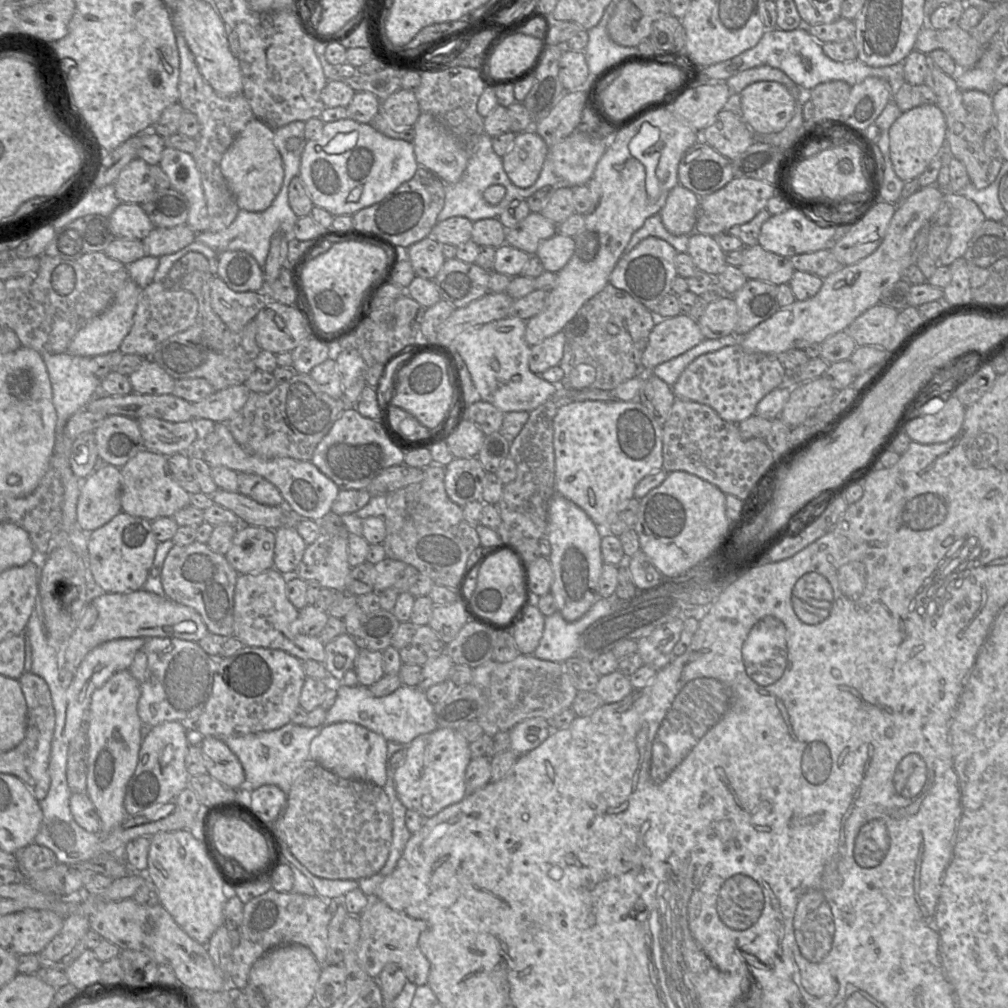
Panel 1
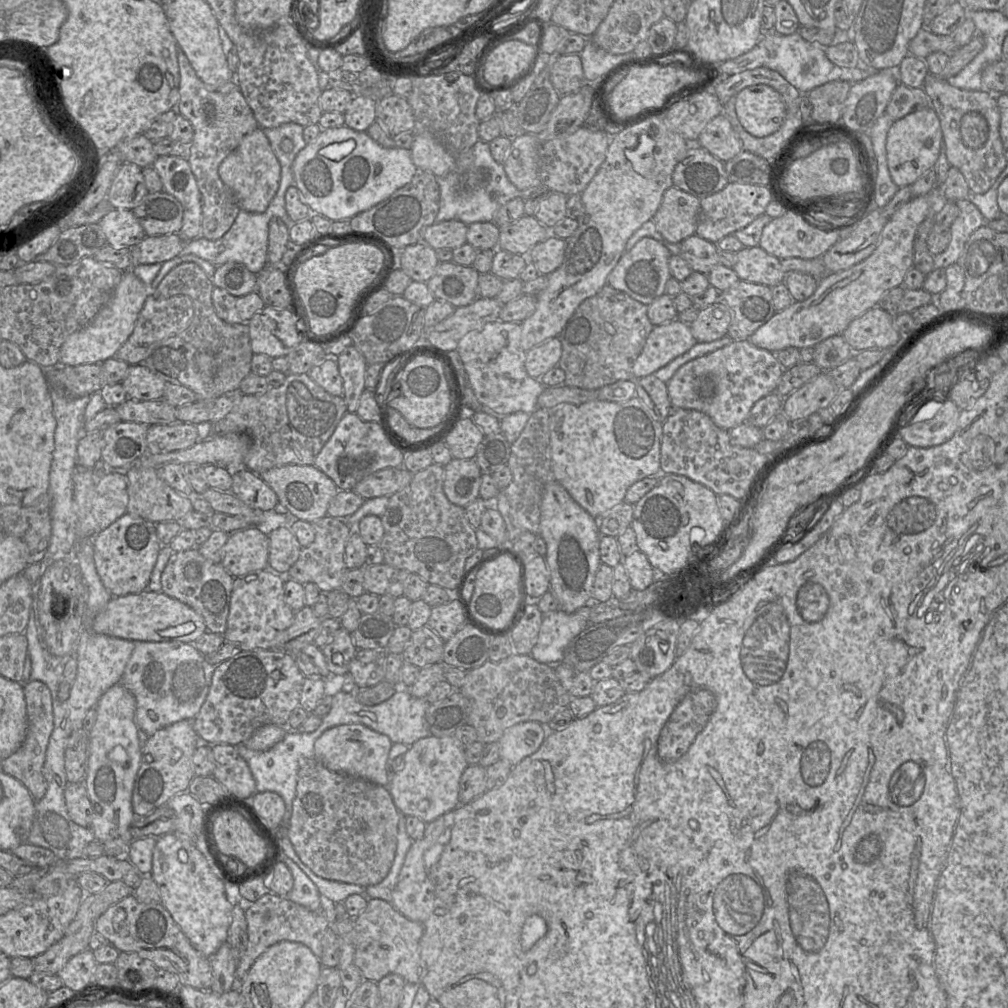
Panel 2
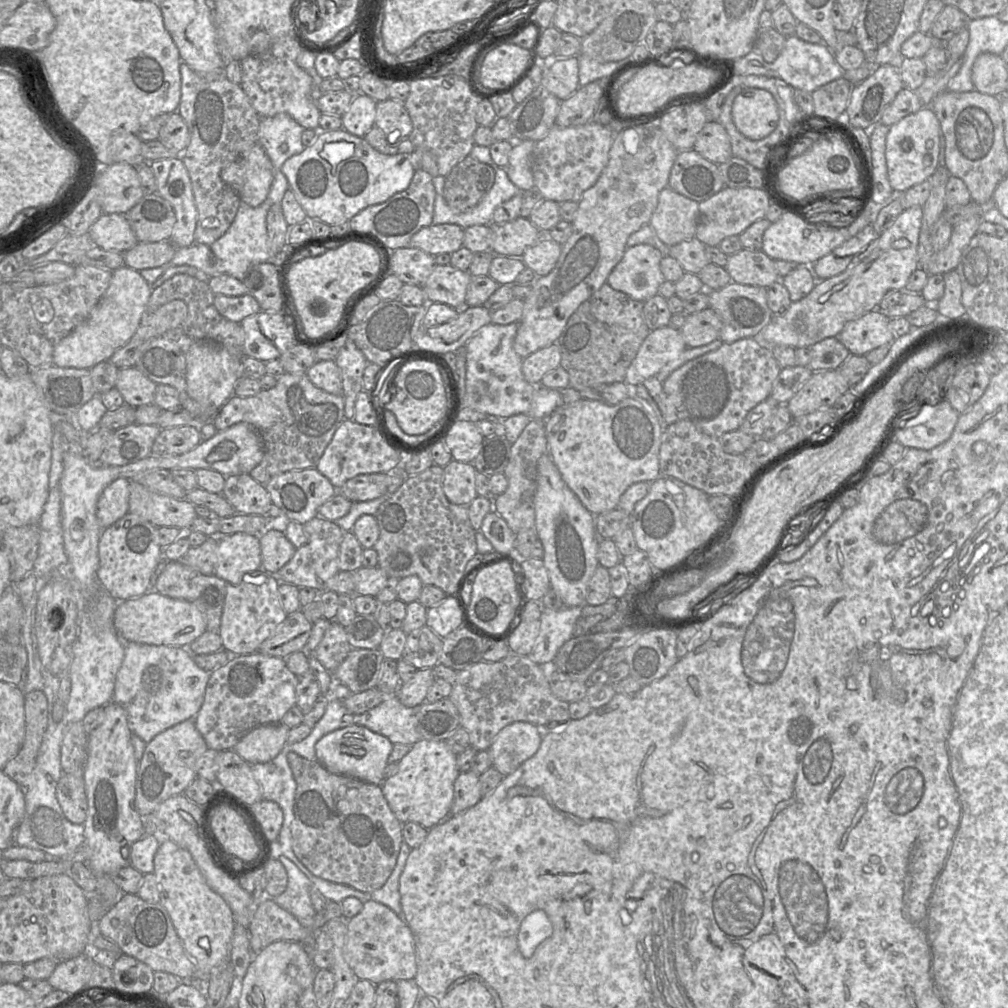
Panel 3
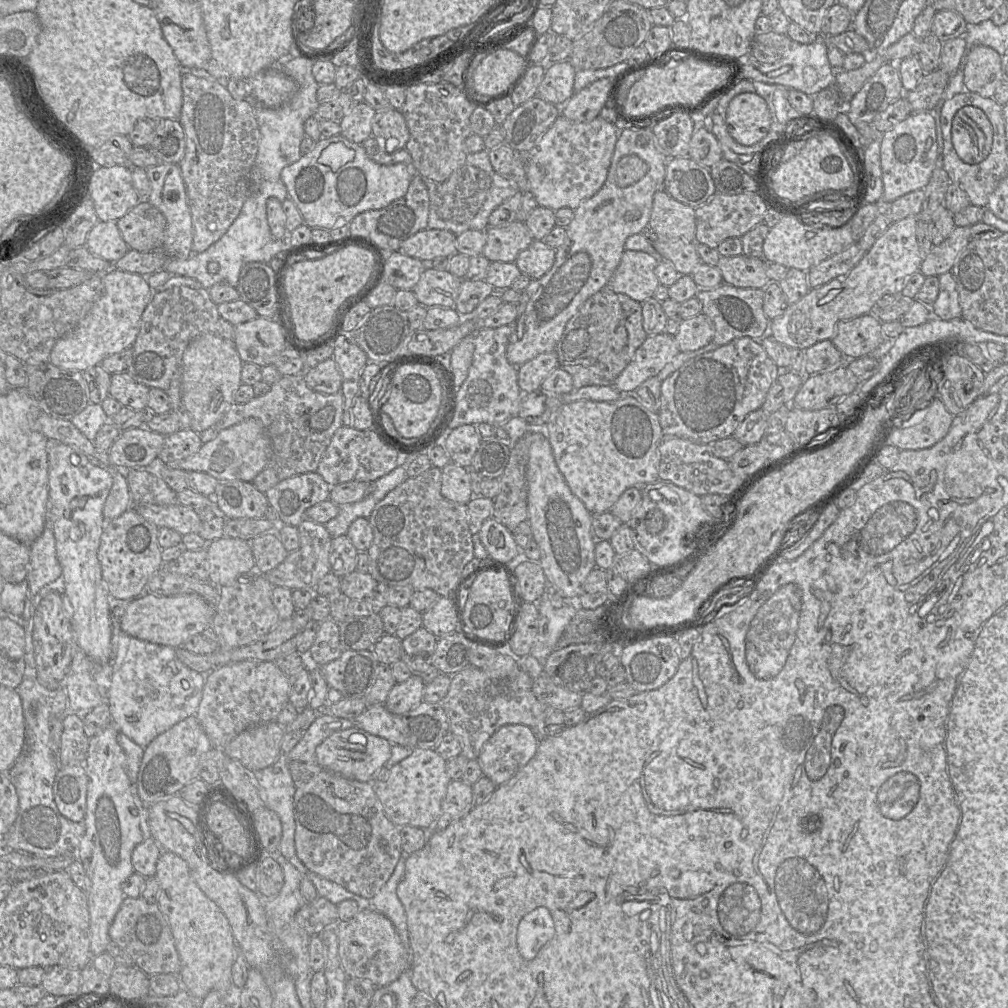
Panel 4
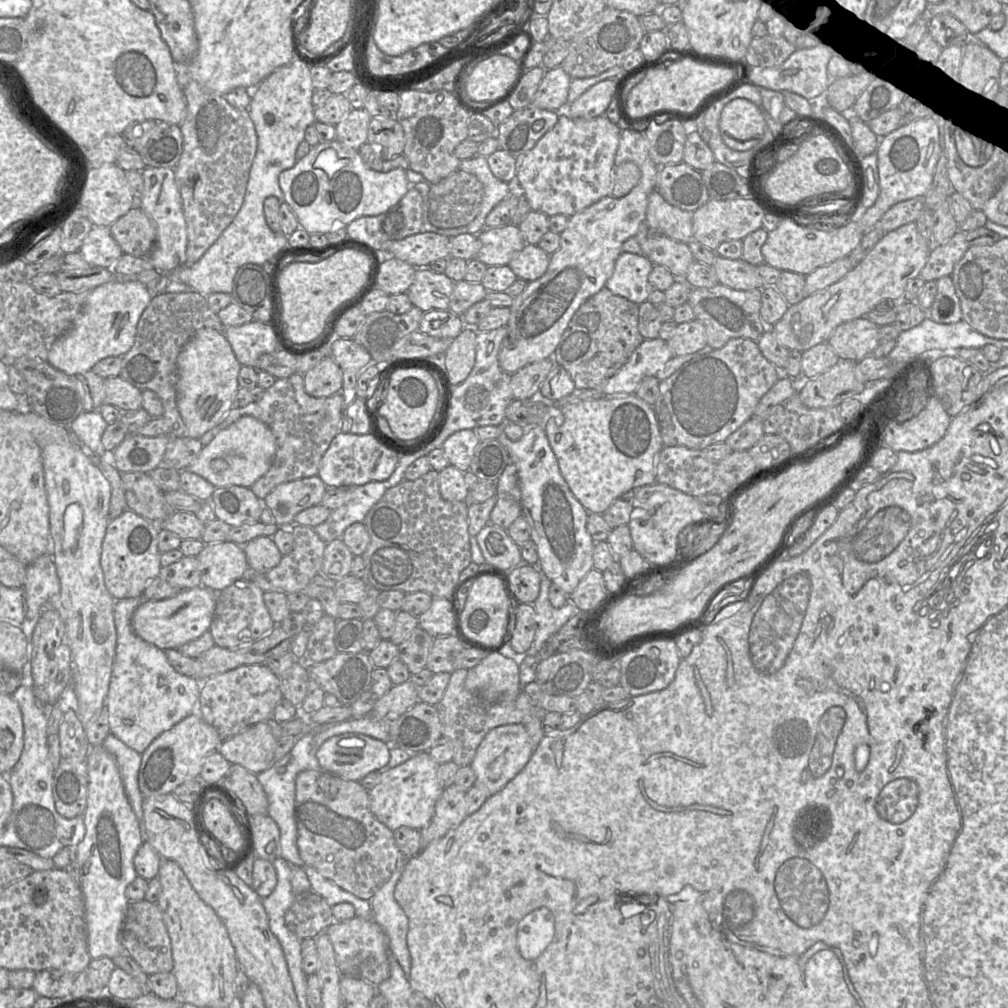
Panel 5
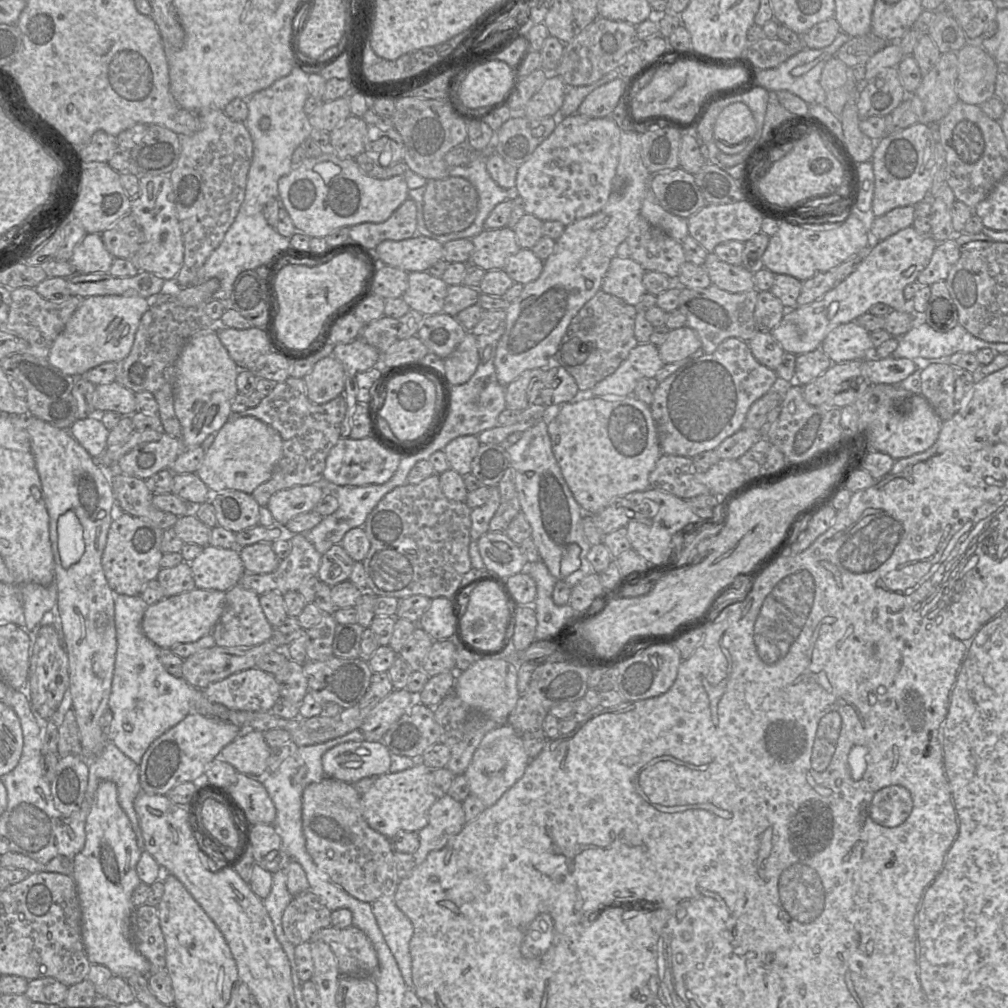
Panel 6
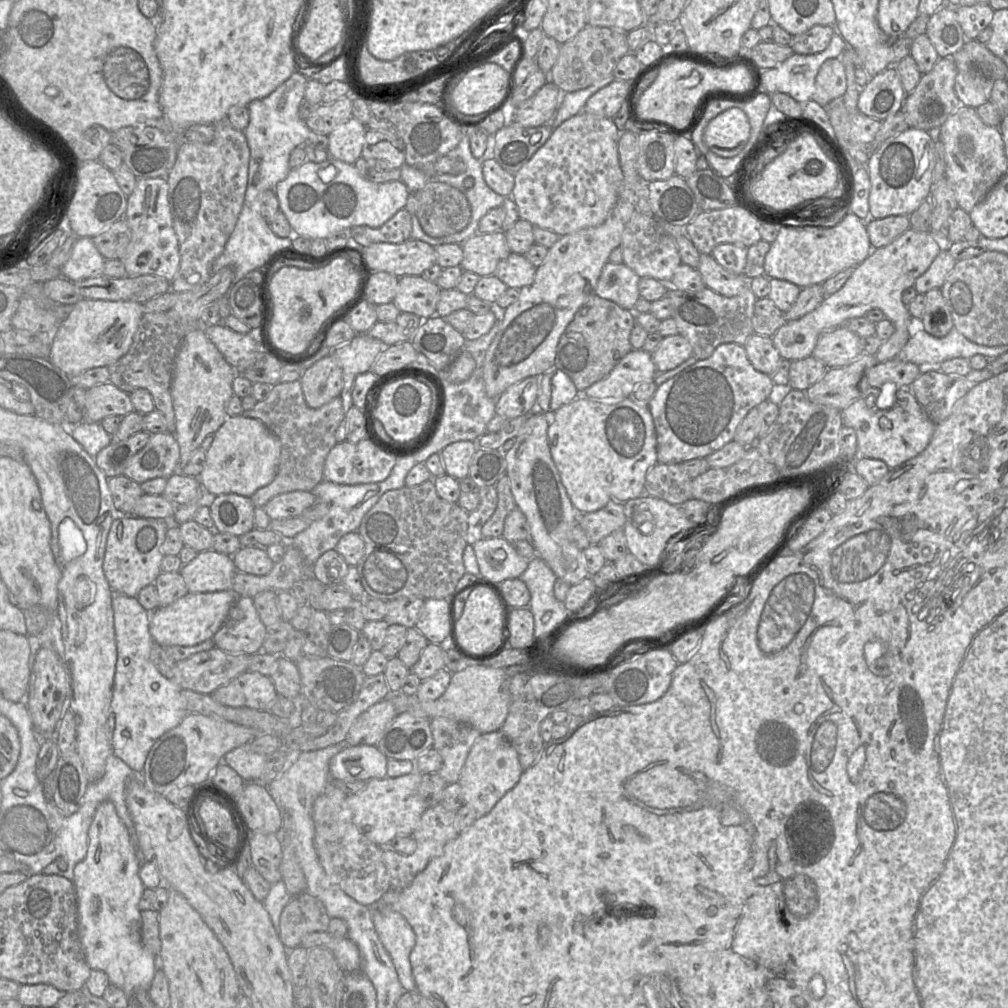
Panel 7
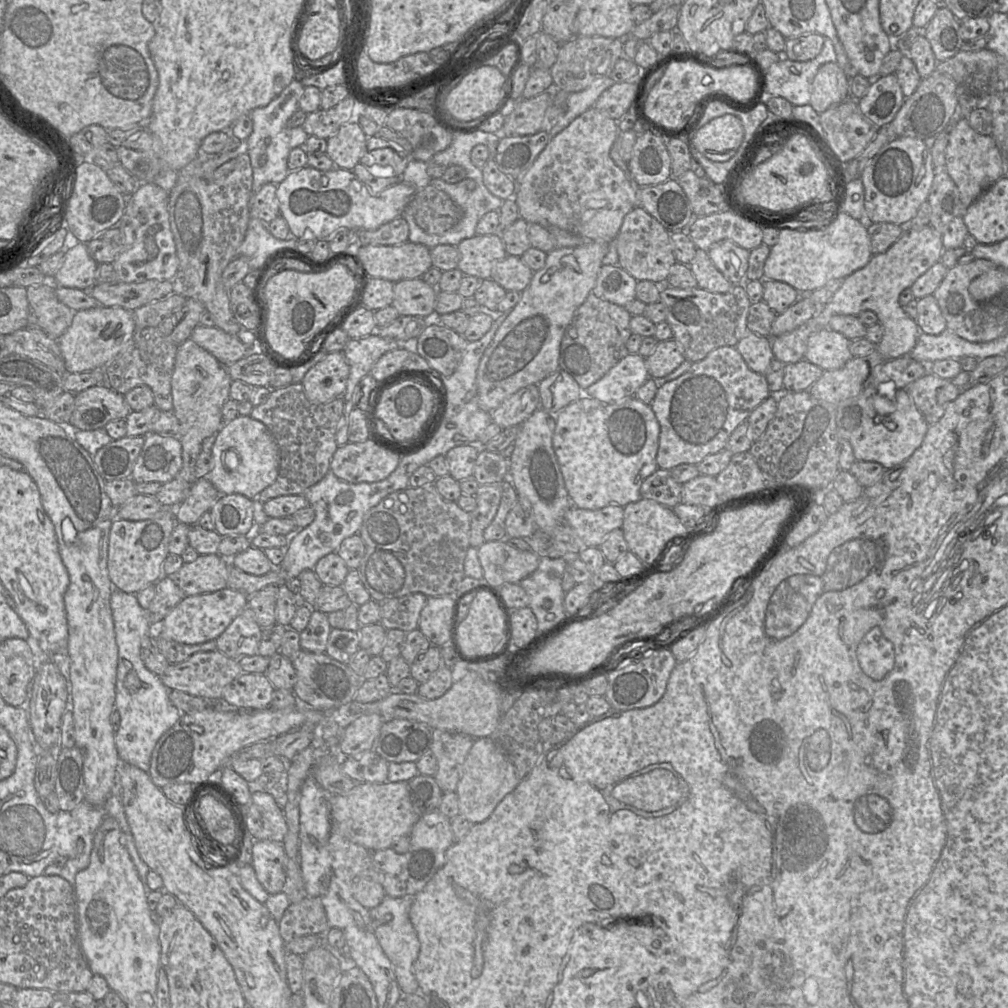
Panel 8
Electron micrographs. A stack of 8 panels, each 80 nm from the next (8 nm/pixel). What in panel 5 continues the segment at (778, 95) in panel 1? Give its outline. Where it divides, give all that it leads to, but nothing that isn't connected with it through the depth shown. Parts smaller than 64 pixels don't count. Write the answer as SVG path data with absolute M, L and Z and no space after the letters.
M736 98L722 109L719 129L724 143L736 151L749 150L759 143L766 130L763 110L745 98Z

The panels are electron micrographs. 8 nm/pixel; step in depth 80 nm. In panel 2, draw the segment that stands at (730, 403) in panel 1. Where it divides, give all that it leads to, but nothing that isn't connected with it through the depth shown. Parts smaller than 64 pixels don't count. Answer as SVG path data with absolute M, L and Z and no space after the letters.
M749 340L732 341L682 365L667 382L668 395L673 409L700 411L728 431L746 422L758 400L776 392L783 371L775 353L756 347Z

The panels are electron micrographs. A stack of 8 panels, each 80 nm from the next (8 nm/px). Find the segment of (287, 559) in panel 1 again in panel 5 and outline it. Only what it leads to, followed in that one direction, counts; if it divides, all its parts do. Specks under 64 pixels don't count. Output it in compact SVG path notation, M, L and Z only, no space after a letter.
M260 536L243 546L249 573L264 573L277 566L283 555L270 536Z

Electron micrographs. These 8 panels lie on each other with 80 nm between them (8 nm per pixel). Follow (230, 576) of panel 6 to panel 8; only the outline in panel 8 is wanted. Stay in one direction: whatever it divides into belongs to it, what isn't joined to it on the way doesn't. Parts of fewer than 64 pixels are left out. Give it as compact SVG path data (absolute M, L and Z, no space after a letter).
M218 553L199 554L195 561L184 563L170 577L186 596L213 593L227 587L230 566L230 559L225 559Z

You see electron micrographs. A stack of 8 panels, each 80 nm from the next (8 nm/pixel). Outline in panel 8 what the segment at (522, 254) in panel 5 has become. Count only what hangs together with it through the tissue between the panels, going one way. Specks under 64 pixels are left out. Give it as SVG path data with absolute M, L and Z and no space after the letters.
M507 255L496 263L491 279L506 291L522 292L530 283L533 273L519 256Z

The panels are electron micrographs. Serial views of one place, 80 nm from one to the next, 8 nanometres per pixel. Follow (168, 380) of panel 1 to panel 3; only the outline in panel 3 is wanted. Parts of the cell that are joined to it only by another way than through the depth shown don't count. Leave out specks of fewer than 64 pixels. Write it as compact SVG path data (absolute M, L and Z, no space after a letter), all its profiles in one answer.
M136 367L120 369L115 384L125 404L132 407L153 403L156 387L157 384L143 375Z

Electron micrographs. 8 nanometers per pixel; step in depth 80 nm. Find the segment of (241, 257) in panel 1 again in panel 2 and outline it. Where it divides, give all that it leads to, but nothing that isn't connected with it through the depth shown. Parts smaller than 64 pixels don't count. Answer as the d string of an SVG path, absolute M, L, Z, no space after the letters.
M227 262L216 268L212 284L234 296L244 296L256 291L256 274L242 263Z

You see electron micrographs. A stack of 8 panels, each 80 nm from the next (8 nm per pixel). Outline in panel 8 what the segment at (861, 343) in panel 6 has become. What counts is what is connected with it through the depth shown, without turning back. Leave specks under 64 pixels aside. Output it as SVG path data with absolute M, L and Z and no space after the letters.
M820 329L809 337L804 359L824 371L840 369L853 358L850 342L839 332Z

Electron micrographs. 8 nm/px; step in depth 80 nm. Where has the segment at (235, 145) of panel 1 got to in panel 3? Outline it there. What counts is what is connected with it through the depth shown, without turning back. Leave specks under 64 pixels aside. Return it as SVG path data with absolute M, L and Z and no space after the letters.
M257 142L246 156L224 167L221 178L237 192L241 203L257 207L268 196L274 168L264 148Z

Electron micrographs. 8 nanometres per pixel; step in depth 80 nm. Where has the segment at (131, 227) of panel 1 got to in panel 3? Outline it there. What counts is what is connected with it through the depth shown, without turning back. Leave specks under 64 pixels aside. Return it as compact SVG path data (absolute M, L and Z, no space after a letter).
M102 213L88 233L96 246L108 251L125 253L138 243L125 214Z

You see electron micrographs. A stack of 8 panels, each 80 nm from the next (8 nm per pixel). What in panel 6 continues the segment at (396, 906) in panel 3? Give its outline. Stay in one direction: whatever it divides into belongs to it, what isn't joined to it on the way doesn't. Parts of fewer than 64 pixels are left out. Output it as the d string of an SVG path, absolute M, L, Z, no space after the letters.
M398 882L372 904L372 911L391 953L393 954L408 989L413 989L410 941L414 928L410 919L396 906Z

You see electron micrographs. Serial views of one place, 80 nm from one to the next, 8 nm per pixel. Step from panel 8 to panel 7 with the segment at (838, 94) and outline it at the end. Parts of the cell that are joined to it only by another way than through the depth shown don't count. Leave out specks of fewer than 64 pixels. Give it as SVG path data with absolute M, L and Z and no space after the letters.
M829 58L820 66L815 78L812 100L821 106L842 98L846 92L846 74L840 58Z

